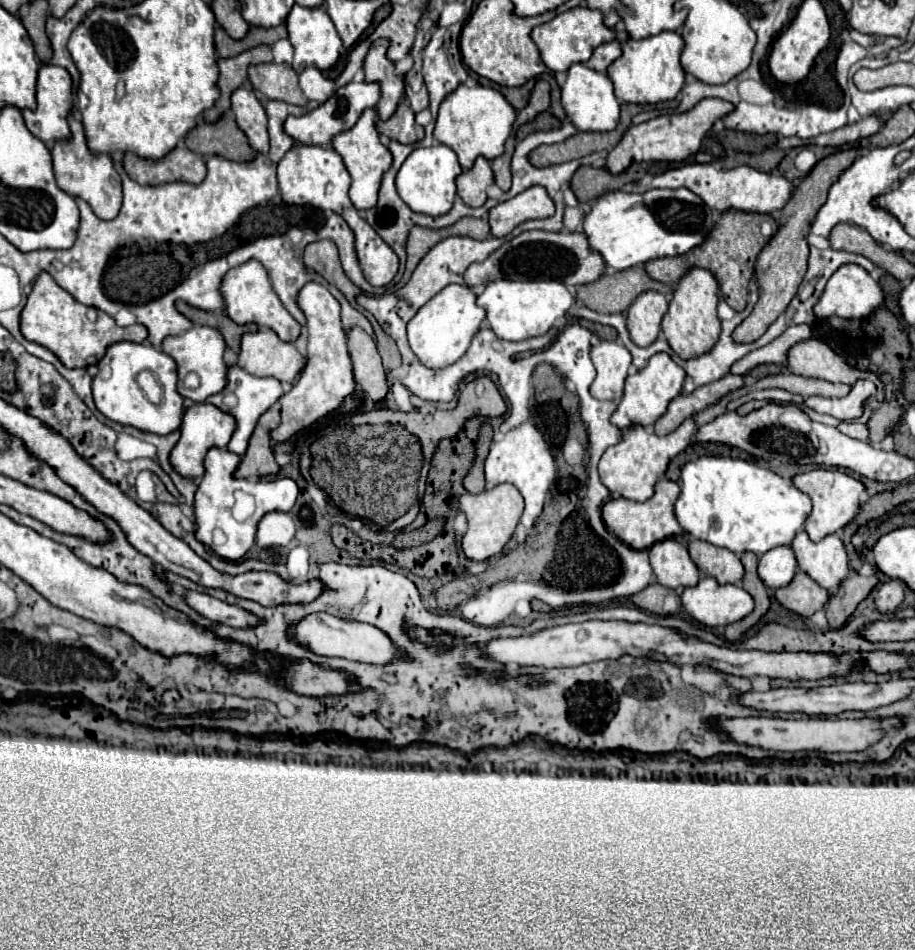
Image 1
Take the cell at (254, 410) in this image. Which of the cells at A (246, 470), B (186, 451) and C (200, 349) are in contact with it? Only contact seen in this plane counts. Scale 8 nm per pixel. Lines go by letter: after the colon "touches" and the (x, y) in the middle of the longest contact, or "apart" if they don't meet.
A: touches (255, 426)
B: touches (227, 413)
C: touches (222, 389)

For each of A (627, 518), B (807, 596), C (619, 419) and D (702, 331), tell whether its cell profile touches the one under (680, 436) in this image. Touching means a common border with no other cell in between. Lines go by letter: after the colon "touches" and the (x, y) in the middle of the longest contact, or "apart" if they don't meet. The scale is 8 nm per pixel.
A: touches (637, 500)
B: apart
C: touches (637, 424)
D: apart

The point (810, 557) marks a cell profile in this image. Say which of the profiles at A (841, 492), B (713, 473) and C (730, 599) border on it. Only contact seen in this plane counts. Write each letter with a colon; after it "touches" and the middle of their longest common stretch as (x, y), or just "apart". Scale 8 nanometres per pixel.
A: touches (820, 539)
B: touches (795, 534)
C: apart

